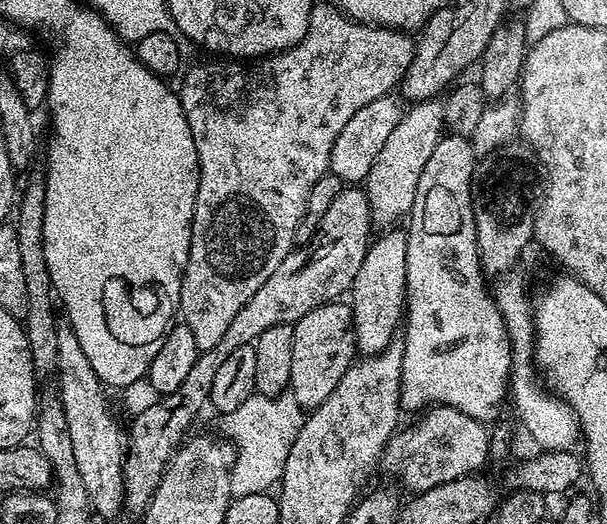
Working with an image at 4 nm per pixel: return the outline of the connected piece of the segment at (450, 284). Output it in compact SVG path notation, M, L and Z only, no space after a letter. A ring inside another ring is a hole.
M445 135L441 142L431 151L431 159L423 167L423 175L419 175L419 187L415 187L415 203L411 207L407 218L407 275L405 276L405 307L403 310L403 363L401 364L400 399L401 408L406 412L415 411L419 407L428 405L447 405L452 409L462 411L465 415L471 415L477 421L489 423L495 418L503 401L506 402L509 388L509 376L512 363L512 343L504 327L504 321L500 317L499 307L496 306L490 286L485 286L487 274L481 267L481 256L477 247L475 235L475 219L473 218L473 175L475 172L475 156L468 136Z

